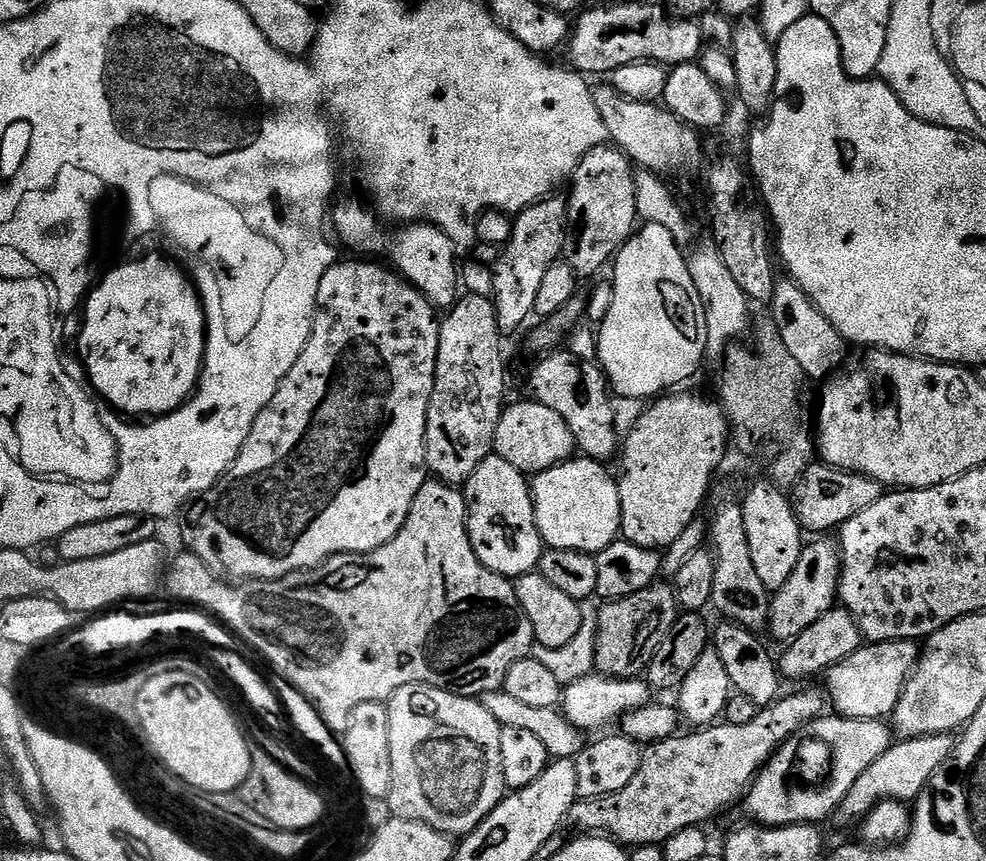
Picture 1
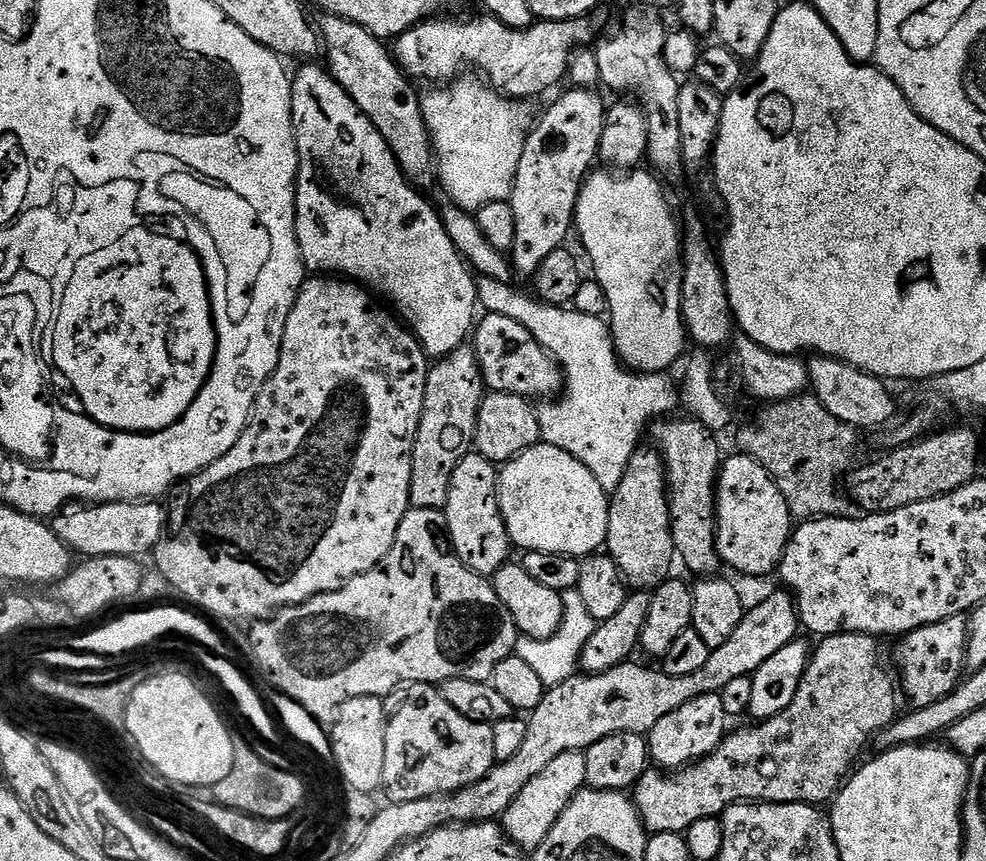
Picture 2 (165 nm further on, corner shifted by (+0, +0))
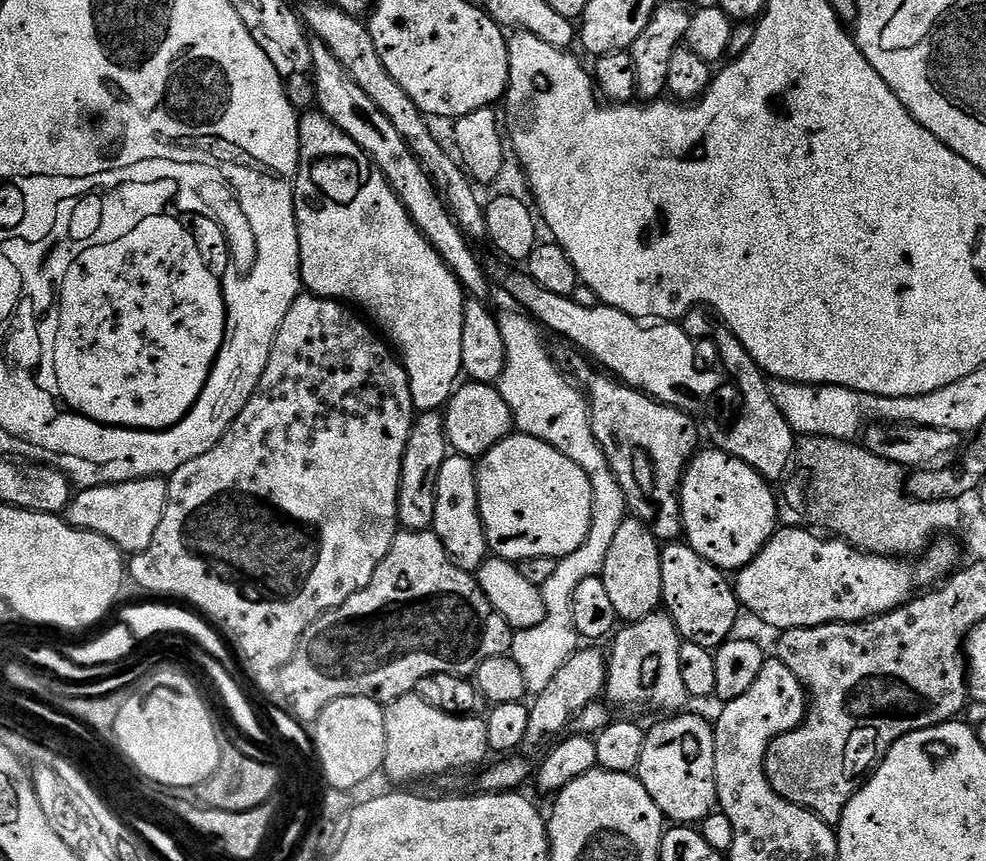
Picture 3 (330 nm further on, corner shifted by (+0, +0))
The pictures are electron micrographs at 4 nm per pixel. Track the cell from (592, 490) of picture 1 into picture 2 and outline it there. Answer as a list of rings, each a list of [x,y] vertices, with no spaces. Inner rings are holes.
[[[541,442],[518,454],[499,469],[498,491],[500,513],[506,522],[508,537],[517,549],[583,558],[599,553],[605,547],[608,539],[609,493],[604,492],[602,486],[598,486],[598,478],[594,478],[594,474],[590,474],[590,470],[582,466],[578,458],[566,454],[566,450],[558,450],[558,446]]]

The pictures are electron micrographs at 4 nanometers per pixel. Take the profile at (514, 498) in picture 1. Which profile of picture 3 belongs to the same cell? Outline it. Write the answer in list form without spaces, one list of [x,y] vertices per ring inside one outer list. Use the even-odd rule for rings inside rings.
[[[449,454],[436,475],[436,501],[431,531],[442,542],[452,561],[462,570],[475,574],[488,559],[488,539],[478,506],[477,465],[467,456]]]

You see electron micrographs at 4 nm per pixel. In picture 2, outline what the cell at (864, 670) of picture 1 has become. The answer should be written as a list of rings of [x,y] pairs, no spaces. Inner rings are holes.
[[[967,615],[946,618],[930,626],[915,628],[899,637],[895,671],[898,673],[899,687],[906,700],[908,695],[909,705],[913,709],[930,706],[931,703],[946,698],[961,683],[966,672],[968,621]]]

